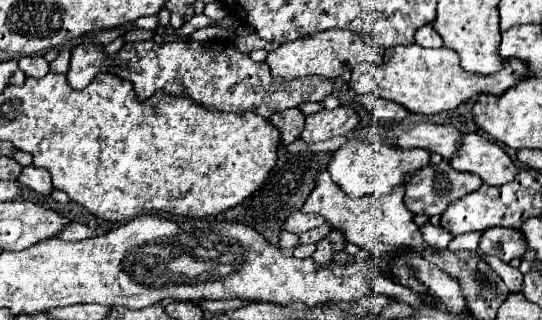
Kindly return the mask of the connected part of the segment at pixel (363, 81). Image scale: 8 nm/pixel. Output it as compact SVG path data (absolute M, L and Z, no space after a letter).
M418 44L388 48L384 56L384 64L356 64L352 68L352 76L348 80L350 88L356 94L376 94L386 100L394 100L402 104L406 110L416 114L440 114L454 110L468 98L476 94L494 94L500 96L506 88L514 86L518 80L526 78L526 68L522 64L506 64L502 62L502 72L494 76L478 76L460 68L458 54L448 48L422 48Z

